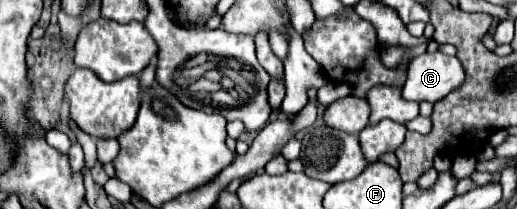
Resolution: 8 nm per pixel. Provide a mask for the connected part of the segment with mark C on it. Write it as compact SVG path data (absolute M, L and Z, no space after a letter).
M439 51L423 53L409 65L407 81L403 85L403 97L407 101L435 103L457 89L463 79L465 71L457 57L447 57Z

